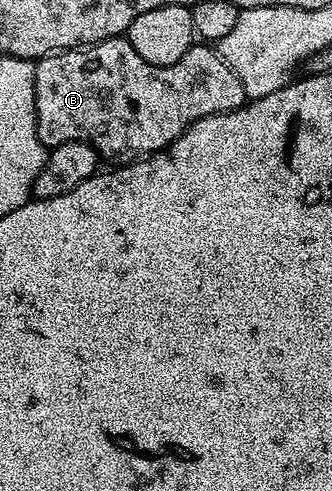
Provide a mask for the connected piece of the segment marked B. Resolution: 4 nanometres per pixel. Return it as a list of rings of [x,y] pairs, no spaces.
[[[116,36],[98,44],[43,57],[36,61],[33,81],[39,142],[43,142],[46,149],[63,142],[87,142],[96,150],[98,157],[117,160],[113,162],[132,162],[152,156],[154,152],[163,152],[171,142],[175,142],[175,138],[199,122],[199,118],[230,112],[247,103],[243,82],[239,82],[235,70],[223,62],[216,47],[205,42],[194,43],[179,62],[160,68],[151,66],[151,62],[143,62],[143,58],[135,54],[135,46],[131,46],[128,38]]]

